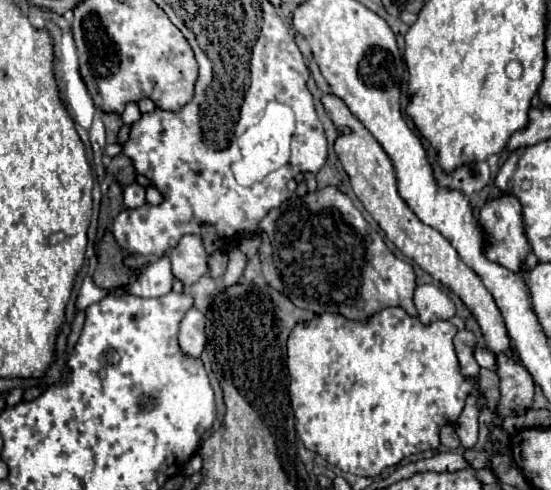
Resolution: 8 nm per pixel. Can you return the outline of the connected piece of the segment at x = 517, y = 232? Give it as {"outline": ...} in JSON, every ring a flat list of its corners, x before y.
{"outline":[[508,192,506,194,496,194,492,200,484,202,478,216,480,216,478,218,480,226,490,234,490,242,486,246,486,256,492,262,498,262,498,264,506,266,508,270,520,270,520,266,526,260,528,250,530,250,528,238,524,236,524,218,522,218,520,200,516,200,516,196,512,196]]}

